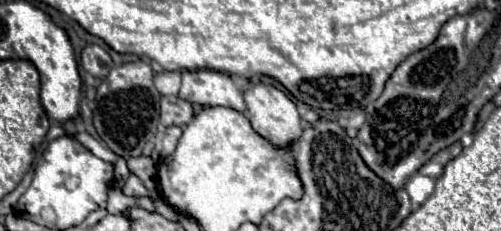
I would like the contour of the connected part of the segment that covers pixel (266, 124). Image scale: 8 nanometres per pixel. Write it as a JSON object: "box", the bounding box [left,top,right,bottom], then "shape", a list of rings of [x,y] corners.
{"box":[245,83,303,149],"shape":[[[257,83],[251,91],[245,91],[245,103],[247,103],[247,113],[245,117],[249,119],[251,127],[261,135],[265,137],[267,141],[271,141],[275,147],[281,147],[281,149],[289,149],[293,147],[299,137],[303,135],[303,129],[301,129],[301,117],[297,113],[297,107],[295,103],[283,93],[279,91],[277,87],[273,85],[263,85],[263,83]]]}

